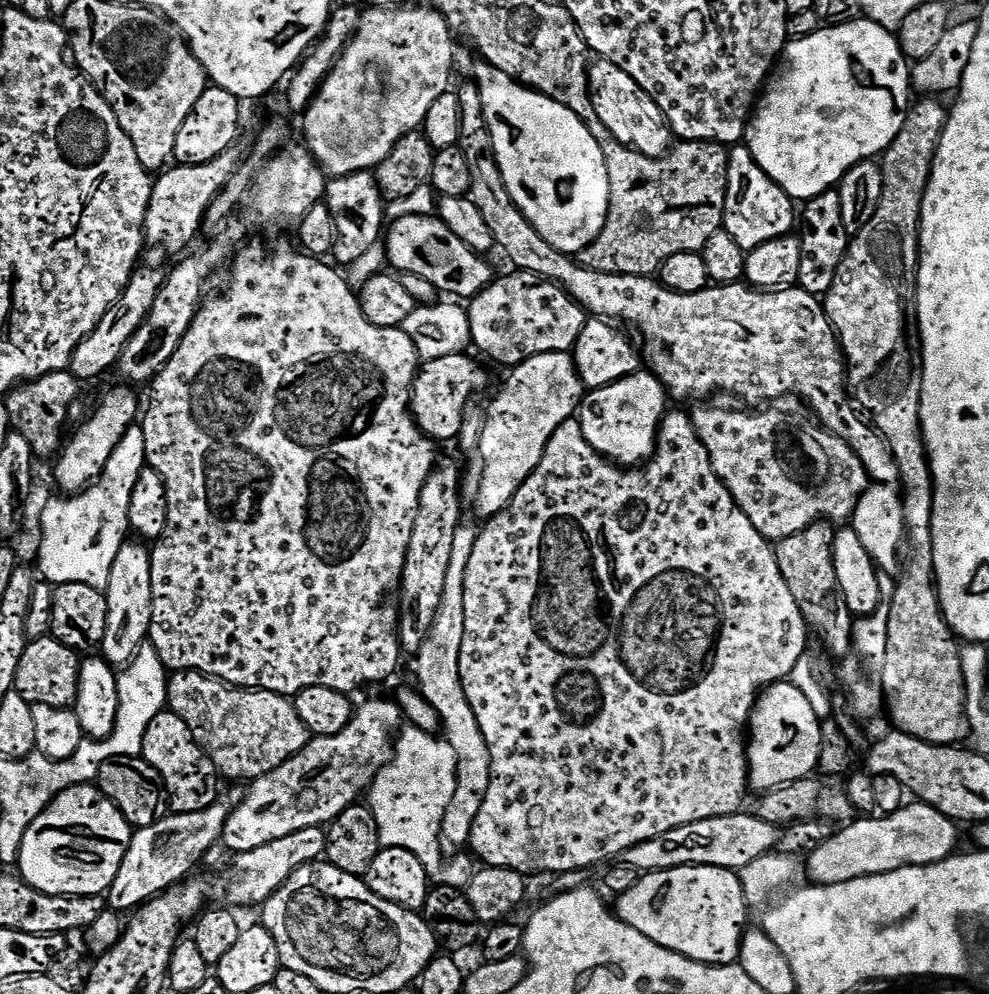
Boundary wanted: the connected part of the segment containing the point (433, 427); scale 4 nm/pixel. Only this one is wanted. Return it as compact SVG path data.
M455 352L453 356L446 358L423 361L417 373L412 387L412 415L416 418L416 425L434 441L452 440L456 435L459 437L464 431L472 399L488 388L487 370L468 355Z

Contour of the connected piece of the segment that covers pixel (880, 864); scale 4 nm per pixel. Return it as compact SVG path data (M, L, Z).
M908 802L896 812L872 814L867 818L857 818L852 823L843 825L836 835L832 836L830 842L824 842L822 846L818 846L818 850L807 853L806 876L808 872L807 879L813 884L841 884L850 882L854 878L890 874L890 870L937 864L959 849L956 847L960 844L960 828L961 825L957 821L934 810L934 806Z

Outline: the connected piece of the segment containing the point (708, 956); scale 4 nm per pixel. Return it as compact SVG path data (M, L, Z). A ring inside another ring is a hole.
M678 866L674 870L646 872L626 894L615 897L614 912L626 926L634 926L638 934L646 934L650 942L658 942L666 950L674 950L698 964L732 966L740 959L740 947L749 927L744 884L736 876L733 869L718 866Z

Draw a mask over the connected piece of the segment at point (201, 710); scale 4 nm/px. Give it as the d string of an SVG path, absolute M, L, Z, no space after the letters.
M172 672L168 677L167 707L186 726L214 762L217 773L228 780L251 782L278 770L282 762L294 758L308 745L310 733L306 722L298 718L295 703L287 696L233 688L201 672Z

